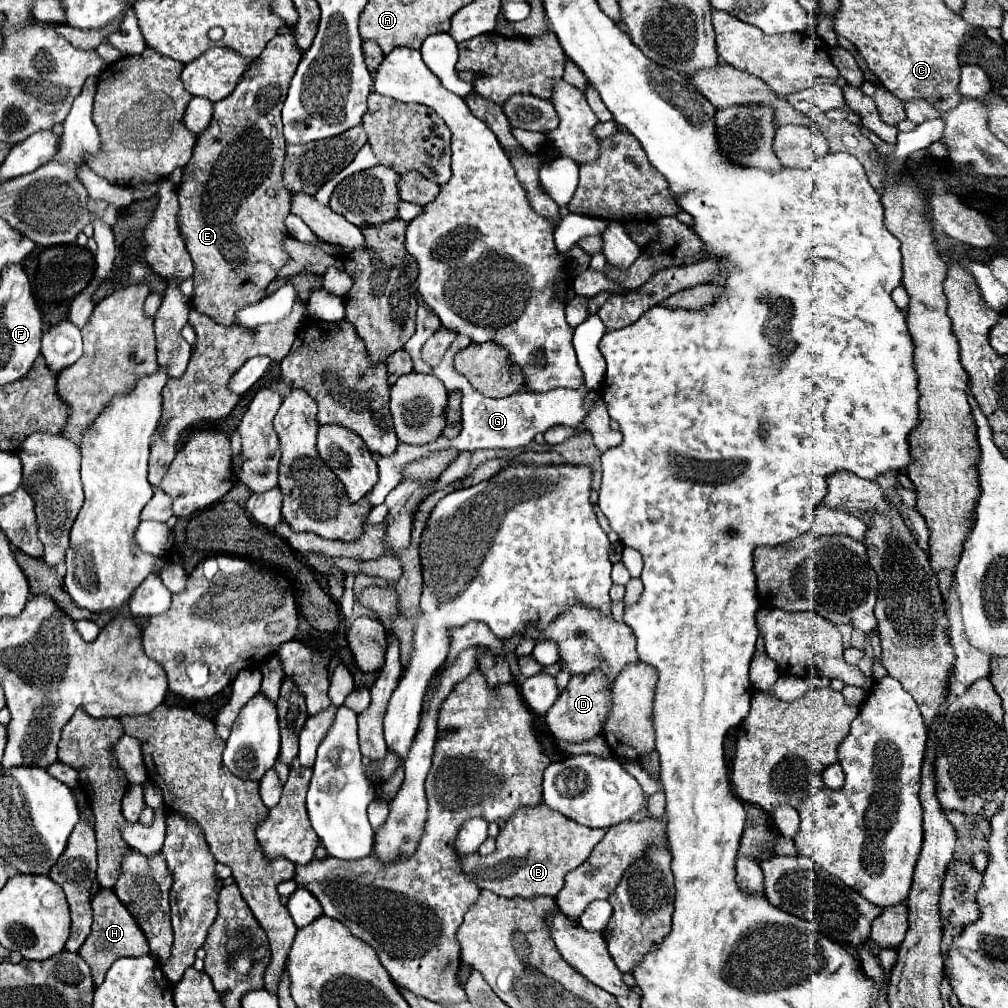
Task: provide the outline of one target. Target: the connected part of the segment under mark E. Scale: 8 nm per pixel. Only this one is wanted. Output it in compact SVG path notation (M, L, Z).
M293 32L275 36L265 46L259 58L255 58L251 68L247 68L243 74L233 94L213 106L213 118L209 126L197 136L193 156L183 168L183 176L177 186L177 226L195 266L195 290L191 306L223 326L241 326L235 320L235 314L245 306L263 300L267 286L289 262L289 254L285 252L283 242L289 236L285 218L289 216L291 194L283 186L283 160L287 142L283 138L281 106L285 102L287 86L295 74L299 58L301 56L299 50L295 50Z

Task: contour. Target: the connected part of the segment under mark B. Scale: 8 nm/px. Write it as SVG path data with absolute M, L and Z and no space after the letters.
M545 804L517 810L507 822L495 841L495 852L489 856L459 856L465 874L477 882L481 888L495 892L503 898L535 898L535 896L555 896L567 872L585 862L595 848L595 844L605 836L605 830L595 830L573 822L571 818L551 810Z

